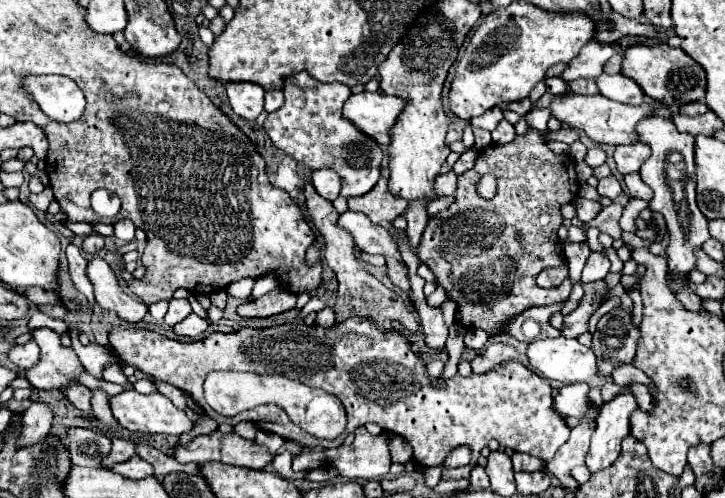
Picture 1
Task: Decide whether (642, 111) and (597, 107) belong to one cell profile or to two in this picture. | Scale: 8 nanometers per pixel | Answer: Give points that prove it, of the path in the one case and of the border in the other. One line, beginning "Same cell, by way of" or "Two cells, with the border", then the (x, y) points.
Same cell, by way of (616, 107)

